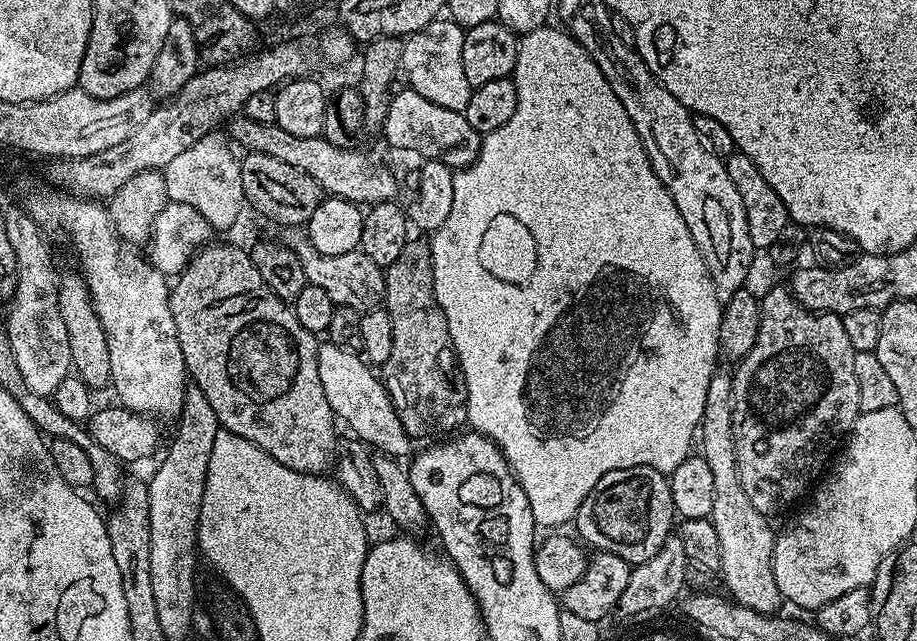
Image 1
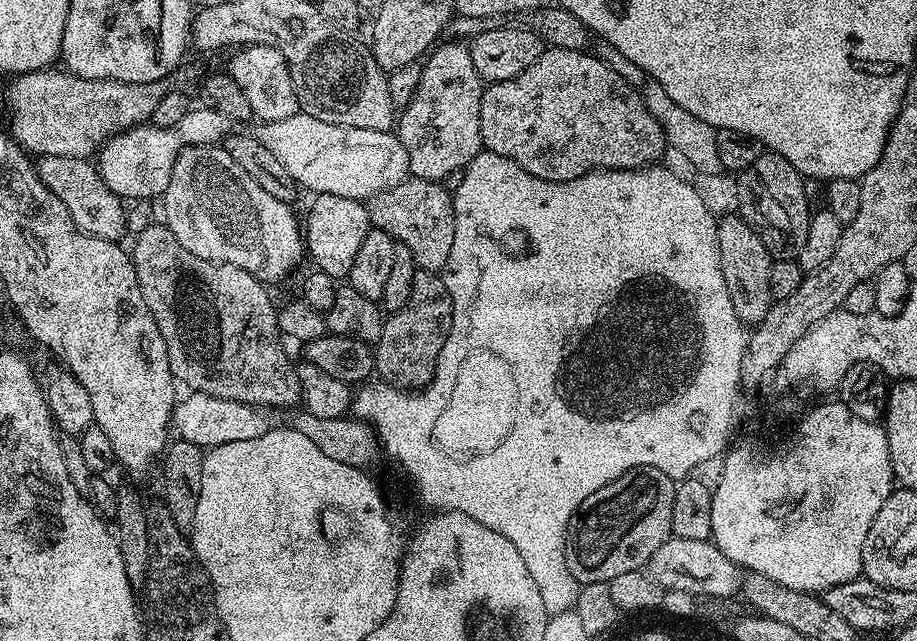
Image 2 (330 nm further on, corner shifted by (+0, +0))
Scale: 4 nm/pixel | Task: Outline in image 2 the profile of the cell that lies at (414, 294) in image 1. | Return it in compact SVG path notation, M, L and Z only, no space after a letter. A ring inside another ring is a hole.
M417 270L406 306L385 319L382 334L375 342L375 375L383 383L405 390L427 385L436 374L438 354L442 354L451 325L452 299L446 290L443 275Z

